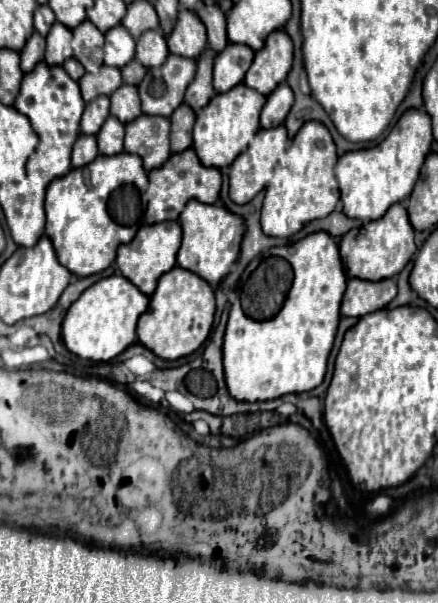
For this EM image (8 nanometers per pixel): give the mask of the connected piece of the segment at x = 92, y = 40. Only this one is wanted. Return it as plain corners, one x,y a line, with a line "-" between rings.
83,21
73,29
73,57
85,67
85,71
97,73
103,65
103,43
103,33
91,21

